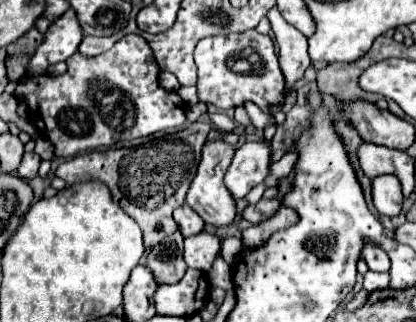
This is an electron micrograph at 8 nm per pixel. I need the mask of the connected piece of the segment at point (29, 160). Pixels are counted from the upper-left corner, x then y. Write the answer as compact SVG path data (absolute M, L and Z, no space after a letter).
M31 152L31 154L23 154L23 160L21 160L21 164L19 164L17 174L19 174L23 180L31 180L31 178L37 176L37 168L39 168L39 164L41 164L41 158L39 158L35 152Z

